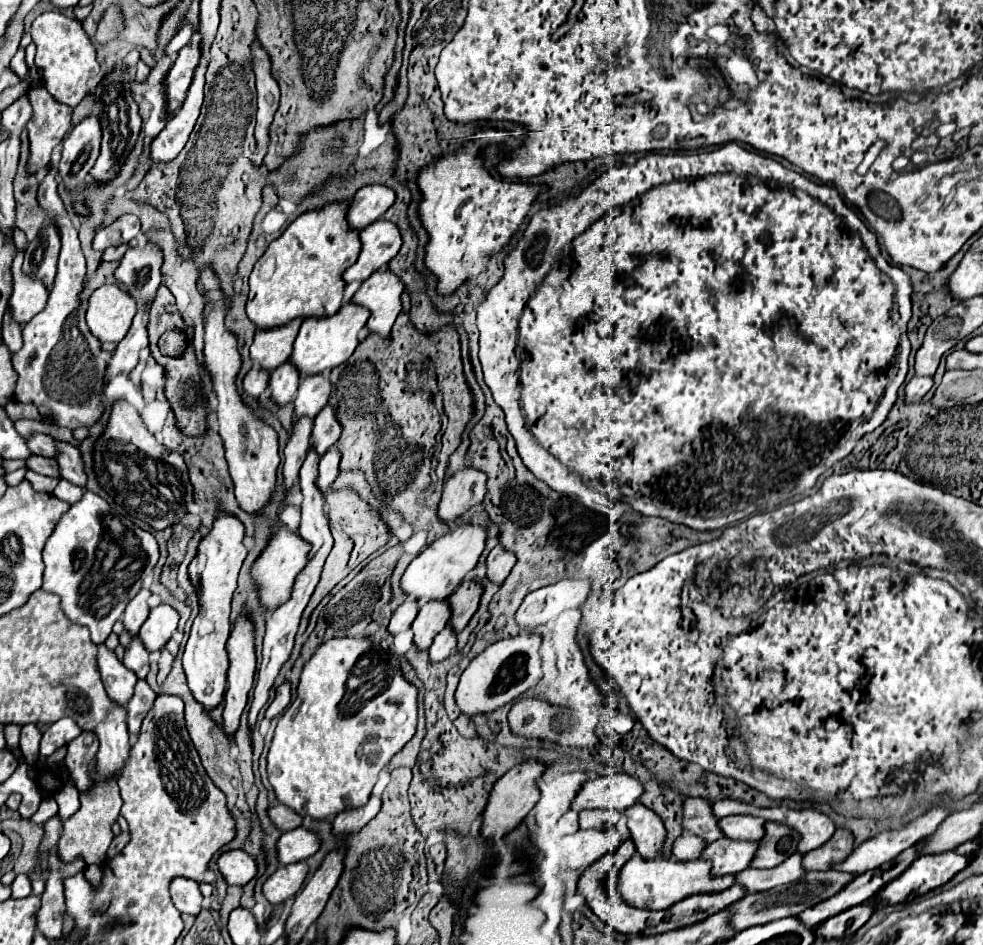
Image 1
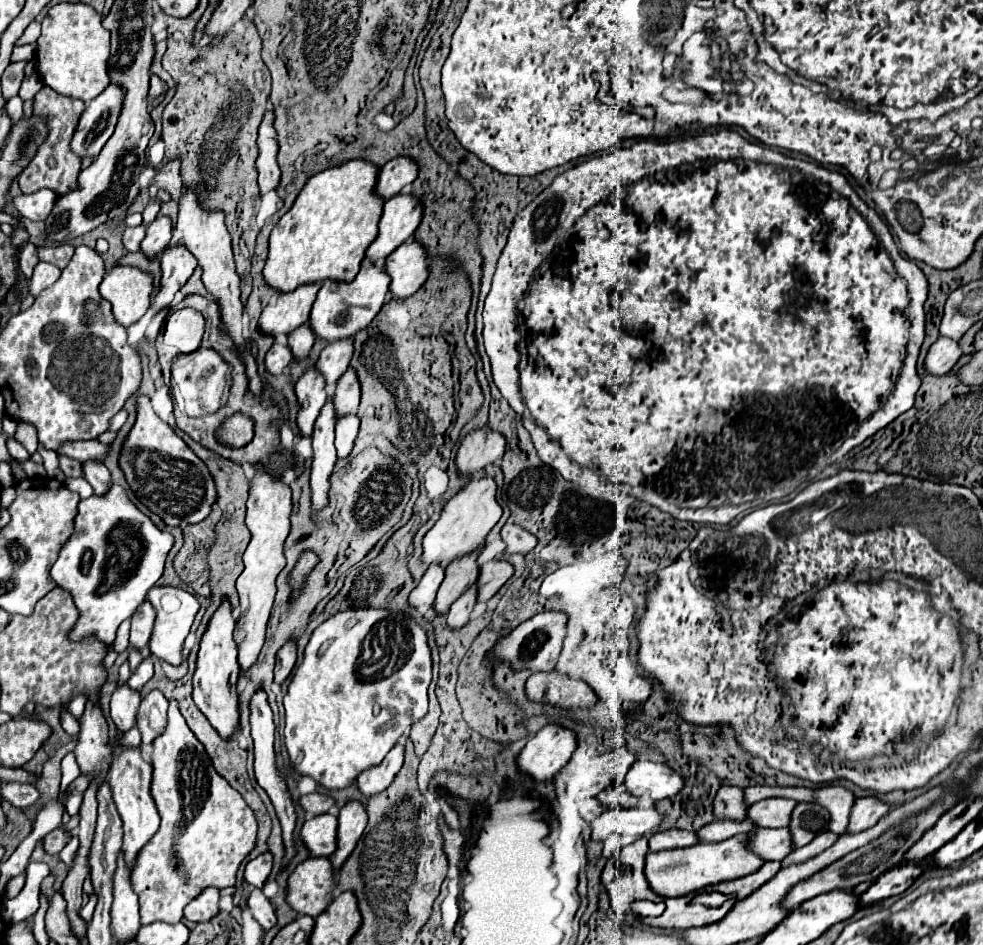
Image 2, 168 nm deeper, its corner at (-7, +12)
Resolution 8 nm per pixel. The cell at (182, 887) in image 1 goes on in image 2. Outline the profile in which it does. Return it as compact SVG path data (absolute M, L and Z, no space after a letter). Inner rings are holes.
M215 888L203 890L203 894L199 894L199 898L193 898L185 906L185 918L195 920L195 922L205 922L205 920L213 918L217 912L219 912L219 890L215 890Z

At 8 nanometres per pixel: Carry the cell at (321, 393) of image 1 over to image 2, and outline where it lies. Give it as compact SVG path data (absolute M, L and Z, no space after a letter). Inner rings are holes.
M351 338L349 340L339 340L339 342L331 342L323 348L315 370L325 378L327 382L327 390L329 394L333 392L337 380L345 374L349 360L351 360L351 352L353 352L353 344Z

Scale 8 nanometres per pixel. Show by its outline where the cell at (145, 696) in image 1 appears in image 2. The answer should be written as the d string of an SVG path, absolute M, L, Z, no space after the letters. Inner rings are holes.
M151 690L139 704L139 722L135 726L141 730L143 744L151 744L159 732L163 732L165 726L165 714L167 714L169 700L163 696L161 690Z

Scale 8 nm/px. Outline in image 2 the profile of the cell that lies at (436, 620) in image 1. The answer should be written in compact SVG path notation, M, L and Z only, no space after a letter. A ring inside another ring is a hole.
M475 550L463 558L457 558L447 566L443 584L439 586L439 594L433 604L437 614L445 614L445 610L451 608L451 602L455 602L455 598L459 598L459 594L465 594L465 590L477 582L477 576L479 576L479 568L475 562L477 554L479 554L479 550Z

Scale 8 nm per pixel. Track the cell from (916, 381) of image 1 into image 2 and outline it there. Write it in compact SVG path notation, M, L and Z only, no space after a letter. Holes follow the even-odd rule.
M939 338L929 348L929 354L925 358L925 370L931 376L943 376L953 368L953 364L959 360L959 356L961 356L961 350L959 350L957 342L949 340L949 338Z

